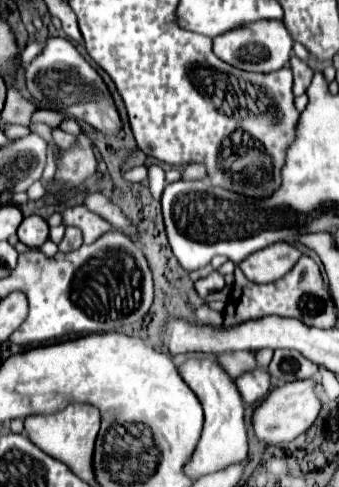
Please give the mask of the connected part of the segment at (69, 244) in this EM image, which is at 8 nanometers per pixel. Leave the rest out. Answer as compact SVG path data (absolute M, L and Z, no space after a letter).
M67 227L63 241L59 243L59 251L75 251L83 243L83 235L79 233L79 227Z

